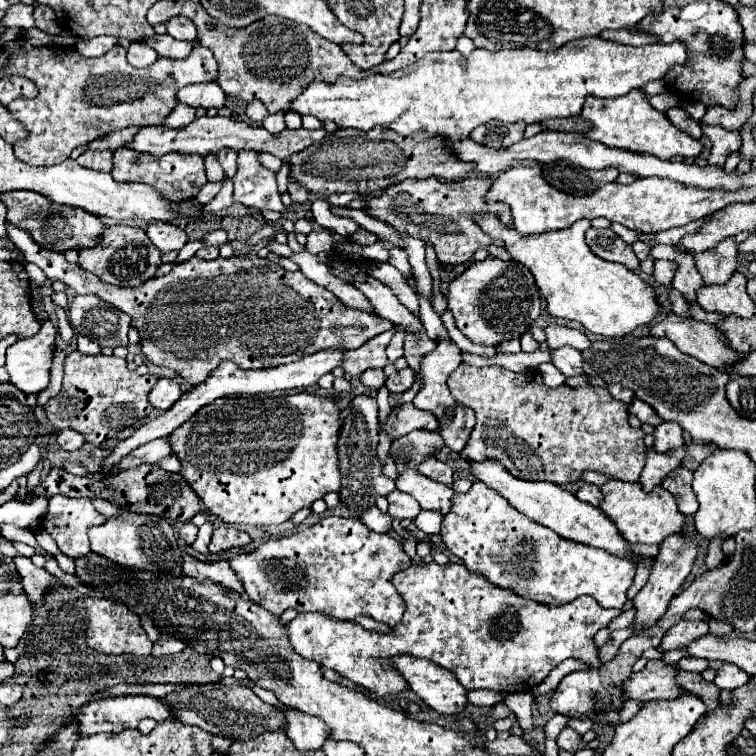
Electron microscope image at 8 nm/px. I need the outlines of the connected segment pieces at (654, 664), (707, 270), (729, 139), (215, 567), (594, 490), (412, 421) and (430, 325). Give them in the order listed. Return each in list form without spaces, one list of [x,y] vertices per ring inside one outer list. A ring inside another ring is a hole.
[[[660,659],[648,661],[642,671],[632,673],[624,681],[624,697],[634,699],[638,703],[674,699],[676,695],[680,695],[680,687],[676,685],[674,675],[674,665],[664,665]]]
[[[728,237],[722,243],[718,243],[716,247],[694,255],[696,269],[700,271],[706,285],[726,283],[730,279],[730,275],[736,269],[736,255],[738,255],[736,245],[738,245],[736,239]]]
[[[702,125],[702,131],[706,133],[706,137],[712,141],[712,153],[708,157],[708,163],[716,163],[716,165],[724,165],[724,161],[728,159],[730,153],[740,151],[742,147],[742,139],[738,131],[724,131],[722,127],[708,127]]]
[[[186,555],[182,569],[186,575],[192,575],[196,579],[212,579],[214,583],[220,583],[222,587],[244,595],[244,585],[236,579],[236,573],[226,561],[198,561],[192,555]]]
[[[584,483],[584,485],[578,489],[576,497],[578,497],[580,501],[586,501],[586,503],[594,505],[594,507],[596,507],[596,505],[600,503],[600,499],[602,499],[600,487],[596,487],[596,485],[592,485],[592,483]]]
[[[404,403],[400,409],[392,411],[386,421],[386,431],[392,439],[396,439],[408,431],[414,431],[414,429],[436,431],[438,421],[430,411],[414,407],[414,403]]]
[[[420,297],[420,321],[422,321],[424,331],[426,331],[426,335],[428,335],[430,339],[434,339],[434,341],[450,339],[444,323],[442,323],[442,319],[436,317],[432,305],[430,305],[428,299],[424,299],[424,297]]]

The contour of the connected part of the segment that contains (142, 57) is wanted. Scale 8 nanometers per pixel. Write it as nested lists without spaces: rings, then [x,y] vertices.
[[[134,41],[130,47],[128,47],[128,61],[136,67],[148,67],[152,65],[160,55],[148,47],[144,41]]]

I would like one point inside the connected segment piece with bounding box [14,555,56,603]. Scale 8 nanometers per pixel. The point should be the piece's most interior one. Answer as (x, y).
(35, 581)

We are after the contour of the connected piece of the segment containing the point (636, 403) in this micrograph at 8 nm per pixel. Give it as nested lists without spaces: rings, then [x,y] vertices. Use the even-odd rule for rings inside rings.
[[[634,399],[630,409],[628,409],[632,415],[636,415],[642,423],[650,423],[650,425],[660,425],[662,419],[656,415],[656,411],[652,411],[652,407],[640,403],[640,399]]]

